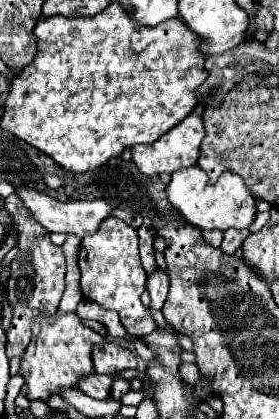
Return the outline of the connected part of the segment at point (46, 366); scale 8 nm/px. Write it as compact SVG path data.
M56 313L50 317L38 317L32 319L32 341L26 349L26 355L22 359L20 373L26 379L26 397L28 401L40 399L48 401L50 395L60 393L62 389L74 389L78 387L78 379L94 375L94 363L92 363L92 351L94 347L104 345L104 337L96 331L84 327L76 313L68 313L58 317Z

